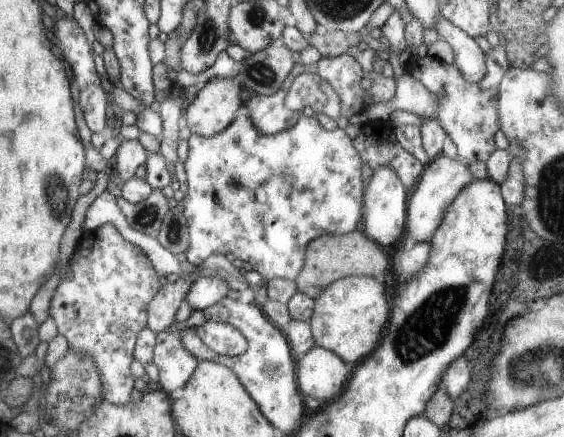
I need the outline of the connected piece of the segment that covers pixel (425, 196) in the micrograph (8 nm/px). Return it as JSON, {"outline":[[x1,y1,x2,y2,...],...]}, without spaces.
{"outline":[[445,155,430,161,409,195,407,240,430,242,441,221,444,220,445,213,451,208,452,202,473,180,475,179,472,171,468,169,468,164,462,164]]}

